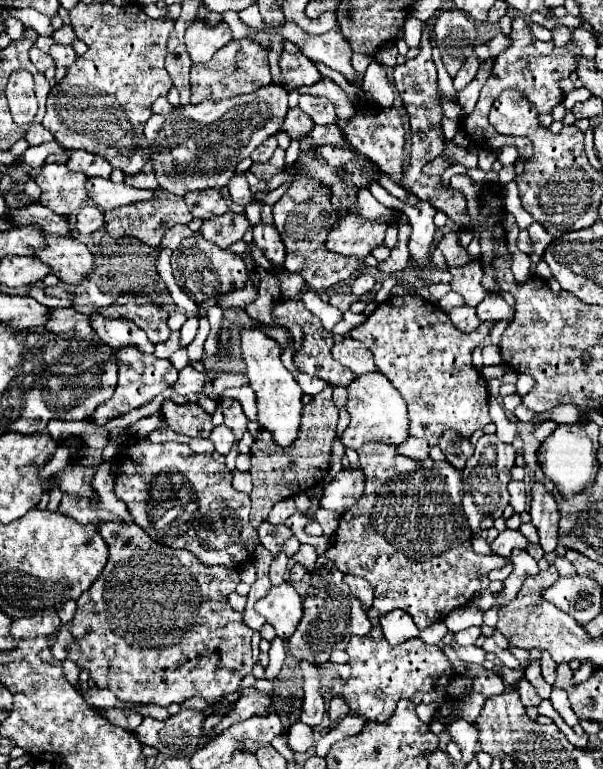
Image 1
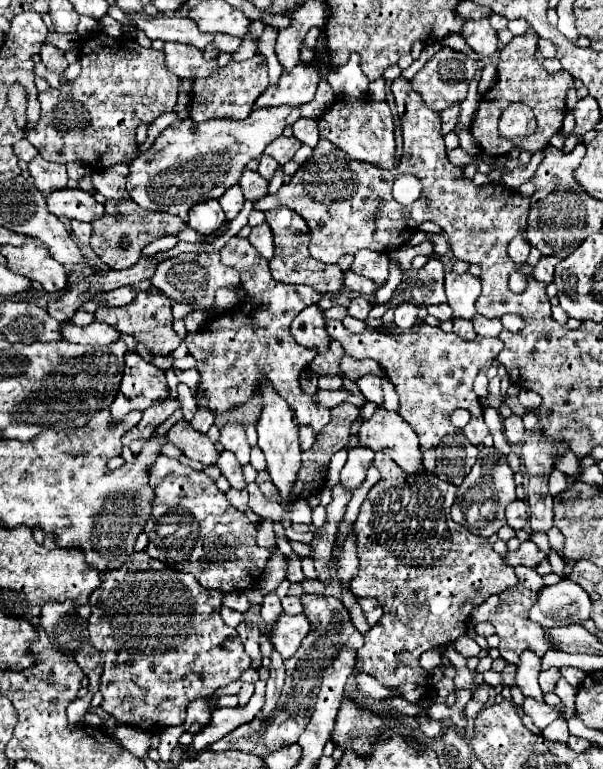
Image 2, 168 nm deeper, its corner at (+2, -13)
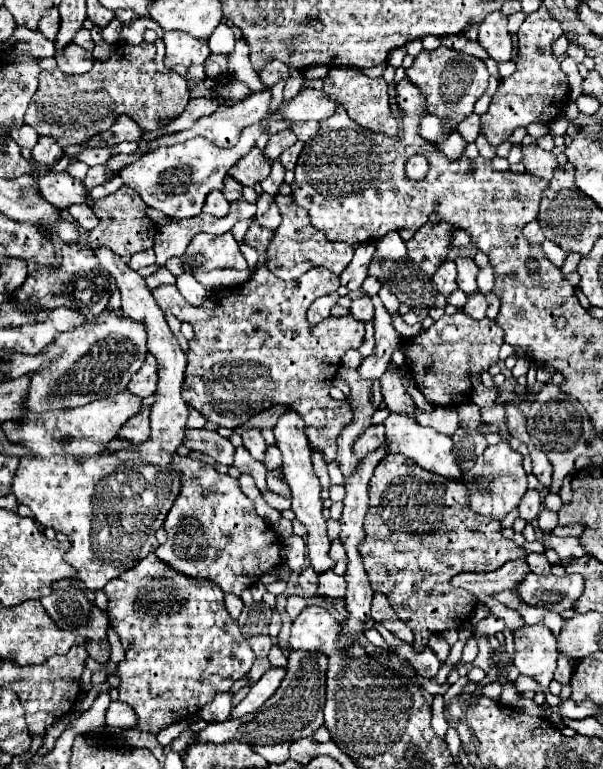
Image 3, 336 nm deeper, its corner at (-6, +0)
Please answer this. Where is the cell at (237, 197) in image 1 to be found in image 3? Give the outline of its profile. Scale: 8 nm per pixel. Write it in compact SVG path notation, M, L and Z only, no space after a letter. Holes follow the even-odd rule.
M227 176L223 184L225 184L225 186L223 186L223 196L225 196L229 202L233 202L233 200L241 198L241 188L243 188L243 186L241 186L235 178Z

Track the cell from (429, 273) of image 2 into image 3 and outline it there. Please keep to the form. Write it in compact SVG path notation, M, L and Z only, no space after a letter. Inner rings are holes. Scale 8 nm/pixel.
M447 260L445 264L441 264L441 268L433 274L433 282L437 286L437 290L443 294L443 296L451 296L455 290L457 290L457 282L455 282L455 262Z

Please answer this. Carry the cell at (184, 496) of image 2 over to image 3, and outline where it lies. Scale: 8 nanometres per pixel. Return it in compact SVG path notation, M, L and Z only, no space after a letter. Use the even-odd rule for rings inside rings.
M179 454L177 458L173 458L173 468L183 474L183 486L163 526L169 540L155 550L155 556L187 578L211 580L225 594L231 592L241 596L245 588L251 588L263 574L271 572L281 562L279 544L273 530L269 534L269 524L255 512L255 504L241 492L239 482L229 474L219 474L213 466L203 464L201 460L193 460L191 456L181 458Z

